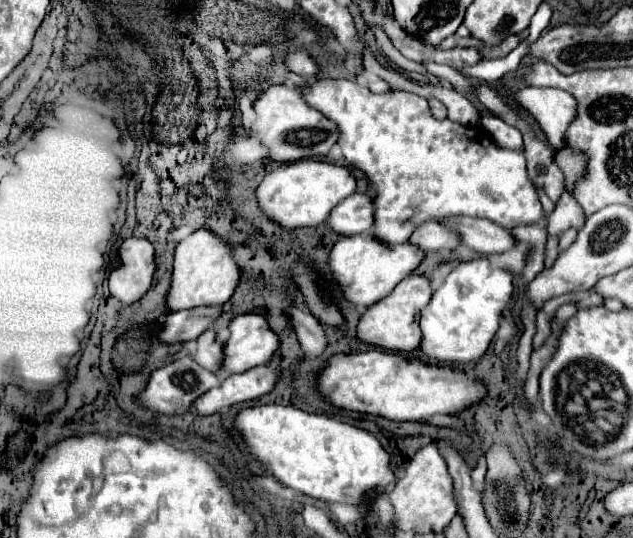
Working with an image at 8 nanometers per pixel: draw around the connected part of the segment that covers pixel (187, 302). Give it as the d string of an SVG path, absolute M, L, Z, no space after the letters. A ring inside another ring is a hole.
M198 229L176 247L172 285L166 303L172 311L194 309L200 305L222 305L232 297L234 289L240 283L240 277L242 269L232 259L232 247L210 229Z

